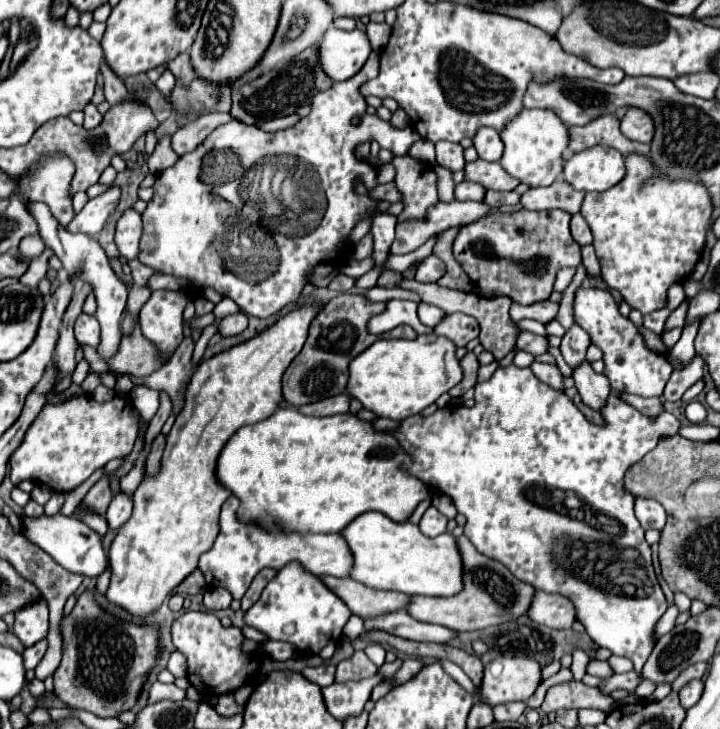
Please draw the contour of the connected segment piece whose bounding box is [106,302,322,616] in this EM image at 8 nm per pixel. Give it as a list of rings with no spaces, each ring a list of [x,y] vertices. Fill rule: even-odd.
[[[306,302],[290,314],[282,316],[278,322],[274,322],[270,328],[262,330],[254,338],[200,362],[186,392],[186,406],[166,438],[162,468],[156,476],[144,476],[142,484],[134,492],[132,518],[126,522],[126,526],[118,530],[118,536],[112,542],[112,578],[106,592],[108,600],[120,604],[132,614],[148,616],[162,604],[170,590],[174,590],[190,572],[196,570],[198,556],[212,548],[218,536],[220,506],[230,496],[230,490],[224,488],[216,478],[216,460],[220,456],[220,450],[238,428],[266,420],[280,408],[282,374],[290,366],[292,358],[302,350],[310,322],[318,316],[318,310],[322,310],[322,302]]]

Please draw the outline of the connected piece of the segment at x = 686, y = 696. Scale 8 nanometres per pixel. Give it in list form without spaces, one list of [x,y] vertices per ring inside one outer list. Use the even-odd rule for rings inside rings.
[[[690,680],[690,682],[682,688],[682,692],[678,692],[678,694],[680,694],[680,704],[682,704],[686,710],[692,708],[692,706],[700,700],[702,690],[704,690],[704,682],[702,682],[702,680]]]

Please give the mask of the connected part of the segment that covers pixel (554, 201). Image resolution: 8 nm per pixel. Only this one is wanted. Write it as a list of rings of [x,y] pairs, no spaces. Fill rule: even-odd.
[[[562,178],[558,182],[552,182],[546,188],[532,188],[526,194],[522,194],[520,204],[526,210],[552,210],[560,208],[566,210],[568,214],[578,214],[582,206],[584,194],[574,190],[568,182]]]

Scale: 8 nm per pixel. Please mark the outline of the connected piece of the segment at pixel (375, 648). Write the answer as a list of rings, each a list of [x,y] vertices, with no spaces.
[[[368,644],[364,652],[366,652],[366,656],[368,656],[378,668],[384,664],[384,656],[386,656],[386,648],[384,648],[384,646],[380,646],[380,644]]]

